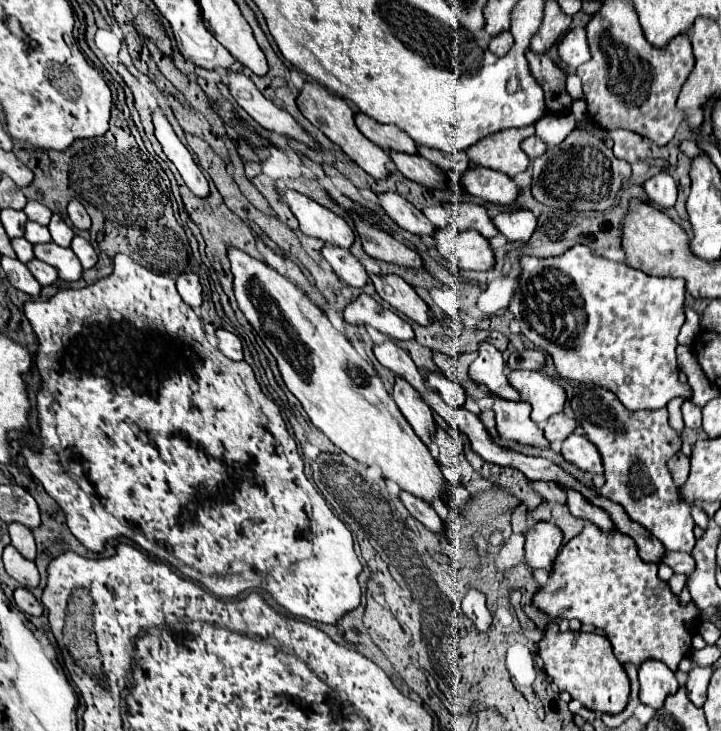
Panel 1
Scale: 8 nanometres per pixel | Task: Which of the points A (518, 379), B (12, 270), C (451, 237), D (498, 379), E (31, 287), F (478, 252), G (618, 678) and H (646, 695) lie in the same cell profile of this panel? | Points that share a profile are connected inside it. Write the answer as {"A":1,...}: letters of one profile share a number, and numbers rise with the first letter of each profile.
{"A":1,"B":2,"C":3,"D":4,"E":2,"F":3,"G":5,"H":6}

